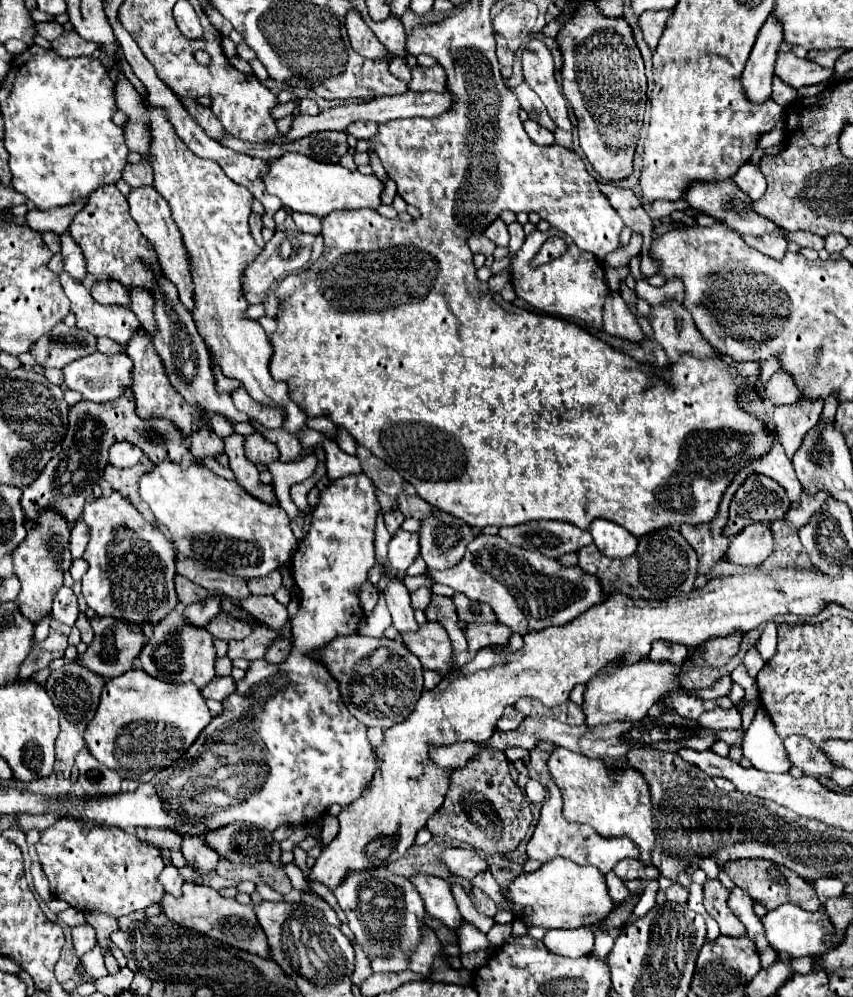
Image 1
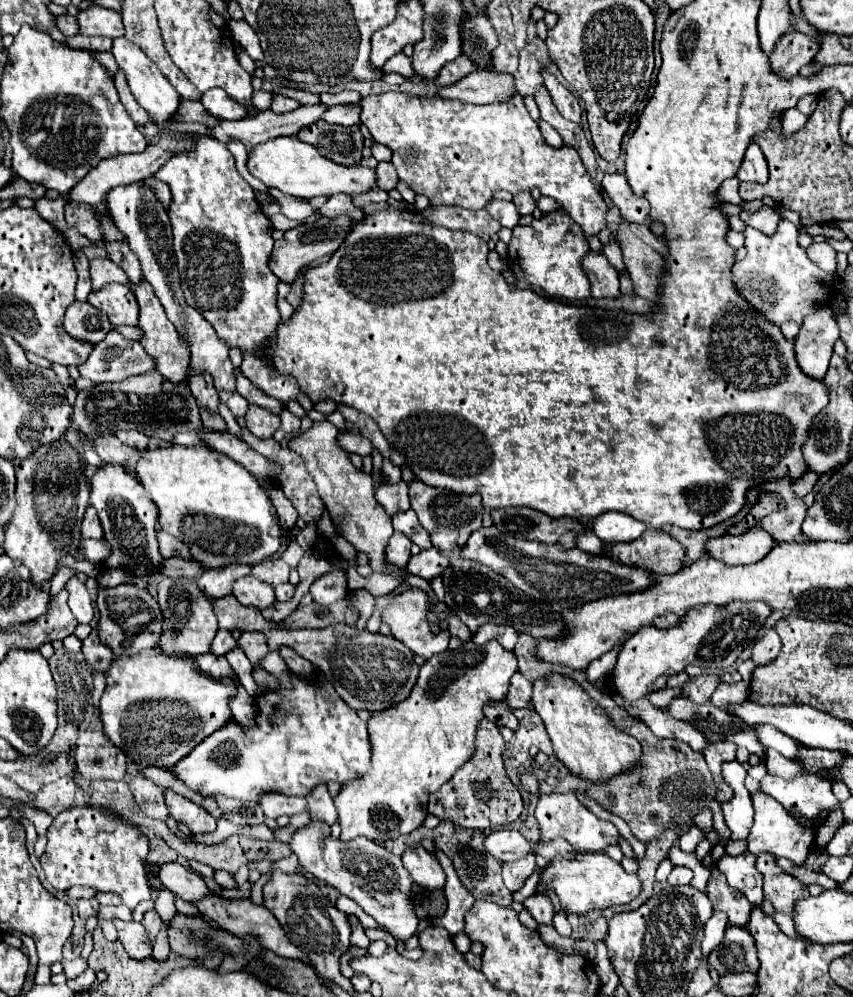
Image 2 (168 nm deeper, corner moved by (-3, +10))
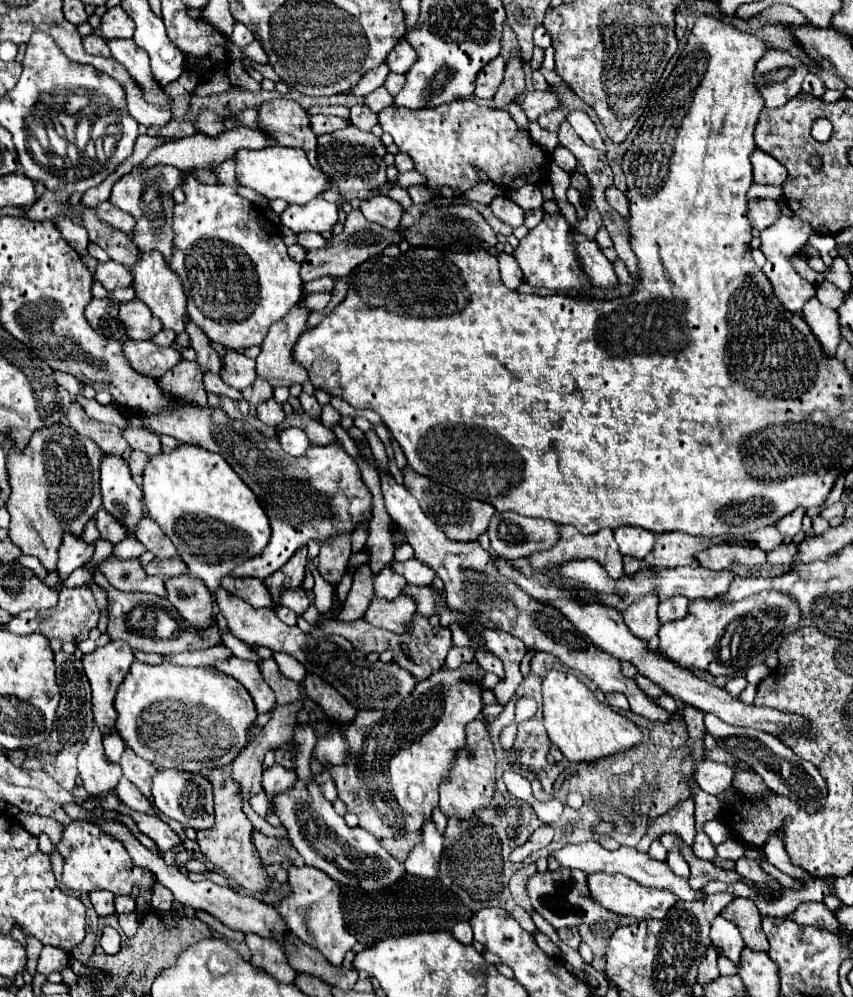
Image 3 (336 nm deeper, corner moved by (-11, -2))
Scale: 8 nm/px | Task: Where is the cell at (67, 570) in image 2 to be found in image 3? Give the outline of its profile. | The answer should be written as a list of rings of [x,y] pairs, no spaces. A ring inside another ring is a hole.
[[[97,540],[97,544],[95,544],[95,554],[93,554],[91,562],[85,564],[83,568],[85,568],[87,572],[93,572],[93,570],[97,568],[99,562],[103,562],[103,560],[107,560],[107,558],[111,556],[111,552],[113,552],[113,546],[111,546],[109,542],[105,542],[105,540]]]

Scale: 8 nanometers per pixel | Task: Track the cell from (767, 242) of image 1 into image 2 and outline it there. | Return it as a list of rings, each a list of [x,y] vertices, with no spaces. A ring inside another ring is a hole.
[[[763,206],[761,210],[757,212],[741,212],[741,220],[747,222],[747,226],[751,228],[757,228],[759,232],[763,234],[773,234],[777,230],[777,222],[779,222],[779,214],[777,210],[769,208],[769,206]]]

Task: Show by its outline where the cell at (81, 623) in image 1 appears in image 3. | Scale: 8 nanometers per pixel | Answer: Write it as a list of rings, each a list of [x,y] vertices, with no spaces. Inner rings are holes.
[[[121,640],[119,642],[109,642],[103,648],[95,648],[93,652],[89,652],[89,654],[82,657],[83,670],[87,674],[91,690],[93,690],[93,700],[91,700],[93,716],[95,716],[95,722],[101,728],[103,734],[115,730],[113,728],[115,726],[113,698],[115,698],[115,692],[117,692],[117,688],[119,688],[128,673],[133,660],[135,660],[135,656],[133,656],[130,646],[123,644]]]

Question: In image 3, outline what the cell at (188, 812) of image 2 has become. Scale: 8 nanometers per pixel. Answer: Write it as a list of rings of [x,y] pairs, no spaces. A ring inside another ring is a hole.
[[[161,770],[153,778],[153,804],[161,814],[171,820],[181,822],[183,826],[195,830],[213,828],[213,796],[211,784],[207,784],[203,772],[181,772],[181,770]]]

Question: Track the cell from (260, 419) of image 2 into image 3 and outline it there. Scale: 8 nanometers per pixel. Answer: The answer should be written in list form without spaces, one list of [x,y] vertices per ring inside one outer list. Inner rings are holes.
[[[271,398],[267,402],[263,402],[259,408],[257,408],[257,418],[267,424],[267,426],[273,426],[277,428],[283,420],[285,420],[285,414],[283,414],[283,408]]]

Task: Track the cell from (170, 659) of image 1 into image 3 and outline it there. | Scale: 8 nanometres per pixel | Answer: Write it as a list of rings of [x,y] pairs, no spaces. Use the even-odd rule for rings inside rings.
[[[189,574],[165,580],[167,600],[197,632],[205,632],[213,620],[213,594],[207,586]]]

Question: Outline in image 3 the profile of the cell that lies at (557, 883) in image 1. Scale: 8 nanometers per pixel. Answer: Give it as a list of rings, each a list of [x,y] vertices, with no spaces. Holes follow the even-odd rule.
[[[589,874],[587,876],[587,888],[591,894],[591,900],[601,904],[613,914],[619,916],[633,916],[637,920],[649,920],[649,918],[663,918],[667,910],[677,902],[677,896],[667,890],[655,890],[649,886],[639,884],[637,880],[631,880],[623,874]]]

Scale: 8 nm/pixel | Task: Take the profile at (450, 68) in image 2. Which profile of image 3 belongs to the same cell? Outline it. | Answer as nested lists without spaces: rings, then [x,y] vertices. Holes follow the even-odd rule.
[[[497,56],[487,66],[481,68],[481,72],[477,74],[475,90],[473,90],[473,96],[475,98],[485,98],[485,100],[493,98],[497,86],[503,80],[503,64],[505,64],[505,58],[503,56]]]

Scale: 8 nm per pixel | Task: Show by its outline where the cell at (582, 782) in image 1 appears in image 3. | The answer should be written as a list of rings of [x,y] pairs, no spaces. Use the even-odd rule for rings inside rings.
[[[551,670],[543,678],[543,720],[549,740],[563,752],[571,764],[597,762],[621,752],[627,752],[643,742],[643,732],[629,718],[601,704],[593,692],[573,674]]]

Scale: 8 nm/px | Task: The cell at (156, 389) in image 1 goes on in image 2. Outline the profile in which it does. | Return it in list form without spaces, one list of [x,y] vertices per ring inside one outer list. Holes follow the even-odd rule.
[[[145,280],[131,288],[139,302],[139,328],[145,332],[141,344],[155,358],[157,372],[171,382],[187,380],[187,344],[183,344],[183,338],[179,336],[179,332],[175,332],[175,326],[171,324],[171,320],[167,320],[167,314],[163,312],[163,306],[159,304],[159,298],[155,296],[153,288]]]

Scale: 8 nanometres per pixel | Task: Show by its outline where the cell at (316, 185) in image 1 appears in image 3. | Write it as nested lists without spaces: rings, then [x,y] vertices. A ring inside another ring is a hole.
[[[271,144],[263,150],[241,150],[241,152],[237,152],[235,162],[237,162],[239,184],[267,196],[269,200],[283,198],[289,204],[303,206],[307,202],[319,198],[331,186],[331,178],[323,170],[311,166],[305,152],[297,150],[297,148]]]

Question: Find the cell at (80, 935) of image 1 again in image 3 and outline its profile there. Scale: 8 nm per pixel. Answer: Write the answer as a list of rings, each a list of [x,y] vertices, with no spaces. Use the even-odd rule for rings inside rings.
[[[93,892],[89,894],[93,910],[97,912],[97,916],[111,916],[113,910],[113,894],[111,892]]]

